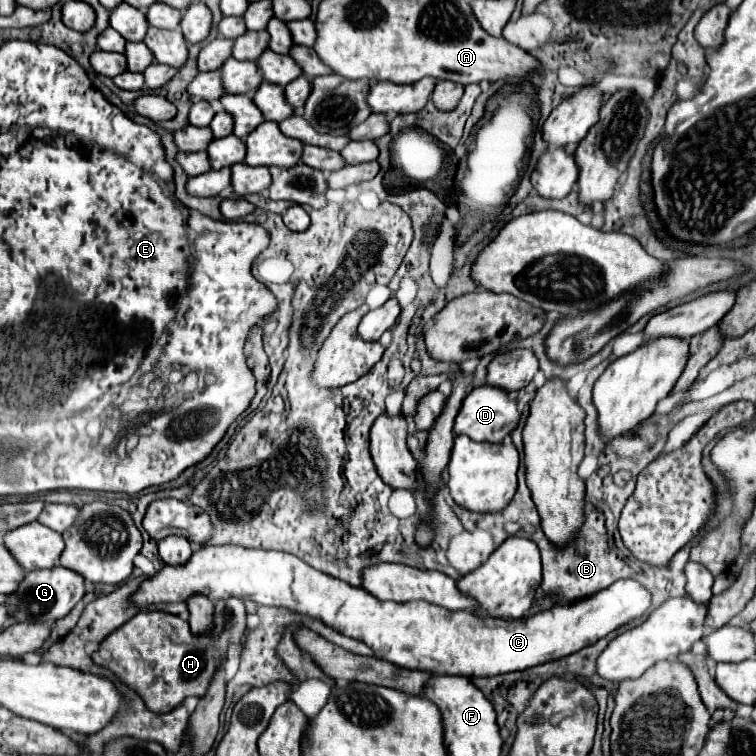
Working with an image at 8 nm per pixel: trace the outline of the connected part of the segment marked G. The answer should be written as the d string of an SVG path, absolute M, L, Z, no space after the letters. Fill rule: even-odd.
M54 566L50 570L26 572L18 590L6 596L6 608L16 622L52 624L54 620L64 618L82 600L82 596L84 596L84 578L80 578L80 574L68 568Z

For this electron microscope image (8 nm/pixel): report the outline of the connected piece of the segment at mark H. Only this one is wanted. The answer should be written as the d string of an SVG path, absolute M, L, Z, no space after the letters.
M238 598L216 602L214 630L204 636L192 636L186 620L158 612L142 610L136 618L128 620L120 630L114 630L100 648L92 654L92 660L114 672L128 688L140 694L146 708L156 714L166 714L180 706L188 696L204 696L212 674L232 642L242 642L246 636L246 610Z

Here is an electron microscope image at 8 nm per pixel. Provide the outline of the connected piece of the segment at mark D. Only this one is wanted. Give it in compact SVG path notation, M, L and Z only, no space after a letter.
M480 386L480 388L472 388L470 394L464 398L462 408L454 420L454 434L464 434L476 442L490 442L490 444L498 444L502 442L502 438L506 434L510 434L520 420L520 412L516 406L516 400L510 400L508 392L504 392L502 388L494 388L494 386Z

